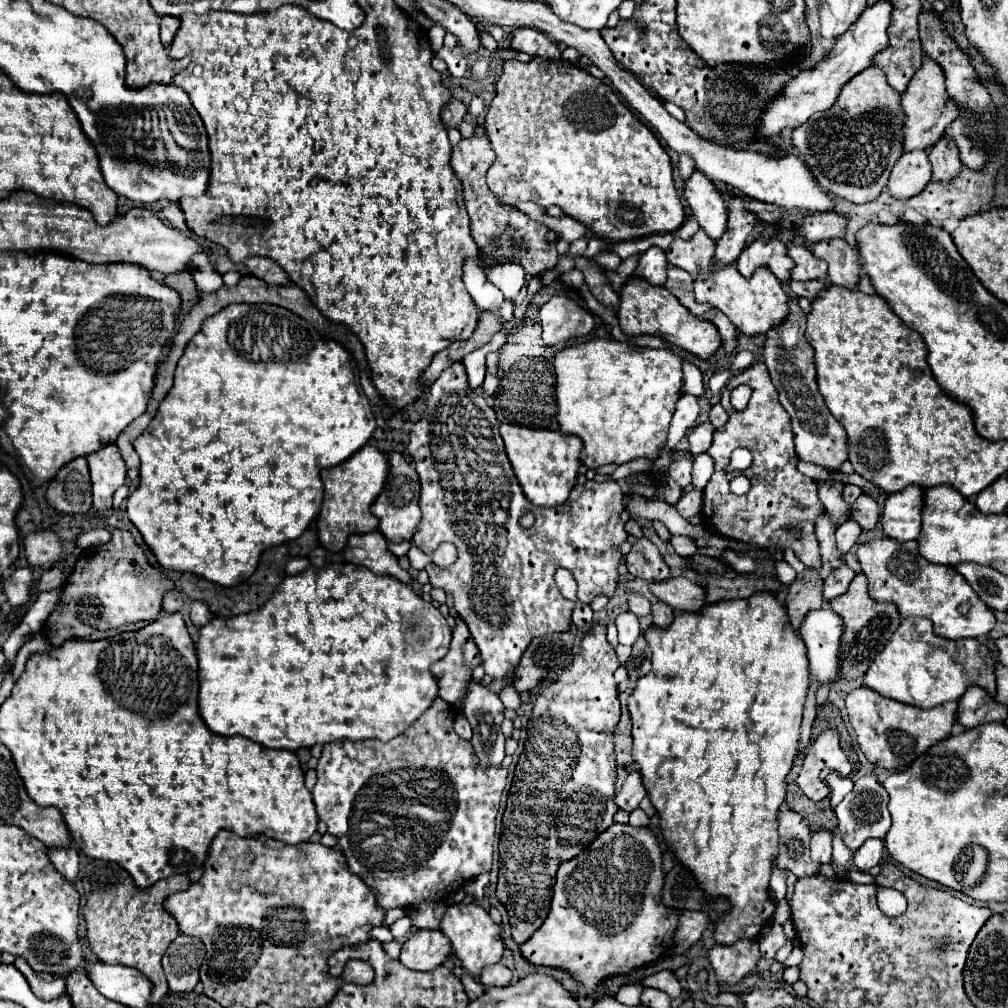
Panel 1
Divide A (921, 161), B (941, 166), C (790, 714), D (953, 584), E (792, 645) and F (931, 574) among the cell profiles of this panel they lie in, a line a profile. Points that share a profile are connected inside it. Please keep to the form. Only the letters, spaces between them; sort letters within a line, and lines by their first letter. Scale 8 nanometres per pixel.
A
B
C E
D F

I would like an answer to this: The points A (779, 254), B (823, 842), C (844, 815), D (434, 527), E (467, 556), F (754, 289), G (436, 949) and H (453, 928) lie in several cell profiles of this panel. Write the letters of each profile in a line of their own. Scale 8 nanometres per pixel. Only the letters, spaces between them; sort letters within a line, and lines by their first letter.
A
B
C
D E
F
G
H

